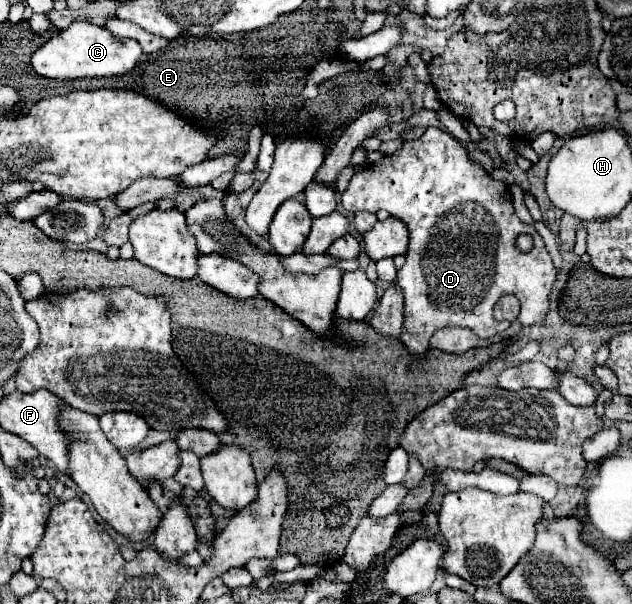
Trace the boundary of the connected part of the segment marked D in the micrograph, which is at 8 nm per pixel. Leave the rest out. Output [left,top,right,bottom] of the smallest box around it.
[342,126,556,354]

